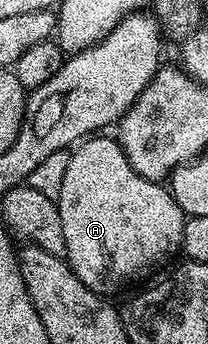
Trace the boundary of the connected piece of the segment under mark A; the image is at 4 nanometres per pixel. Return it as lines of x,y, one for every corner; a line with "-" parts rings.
102,137
85,139
71,153
57,204
62,221
62,234
66,241
65,259
74,270
75,276
88,289
108,296
110,292
148,275
175,251
181,249
186,217
167,187
157,181
142,178
130,166
119,141
113,137

